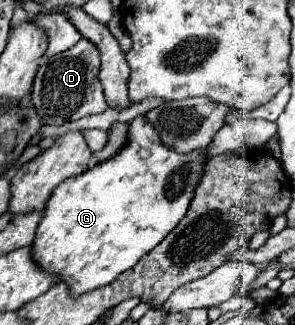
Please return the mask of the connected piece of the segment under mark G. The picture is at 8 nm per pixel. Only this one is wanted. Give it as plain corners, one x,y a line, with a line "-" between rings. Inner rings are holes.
136,117
130,123
128,143
118,151
118,155
96,163
78,177
70,177
58,185
44,207
44,217
38,225
36,239
32,245
34,261
50,271
58,273
64,283
70,285
74,295
104,287
112,283
118,275
132,269
146,253
150,253
186,215
186,209
194,197
204,167
206,151
196,149
192,153
178,153
160,143
158,133
152,129
148,119

